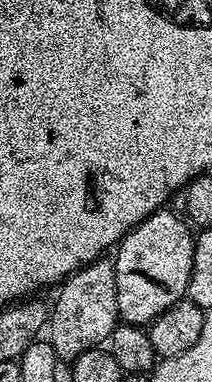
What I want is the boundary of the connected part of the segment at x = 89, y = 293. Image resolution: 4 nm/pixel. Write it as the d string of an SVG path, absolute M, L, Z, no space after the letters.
M110 259L90 261L57 286L58 298L48 309L48 340L59 362L73 363L89 349L105 346L120 323L116 303L116 271Z

